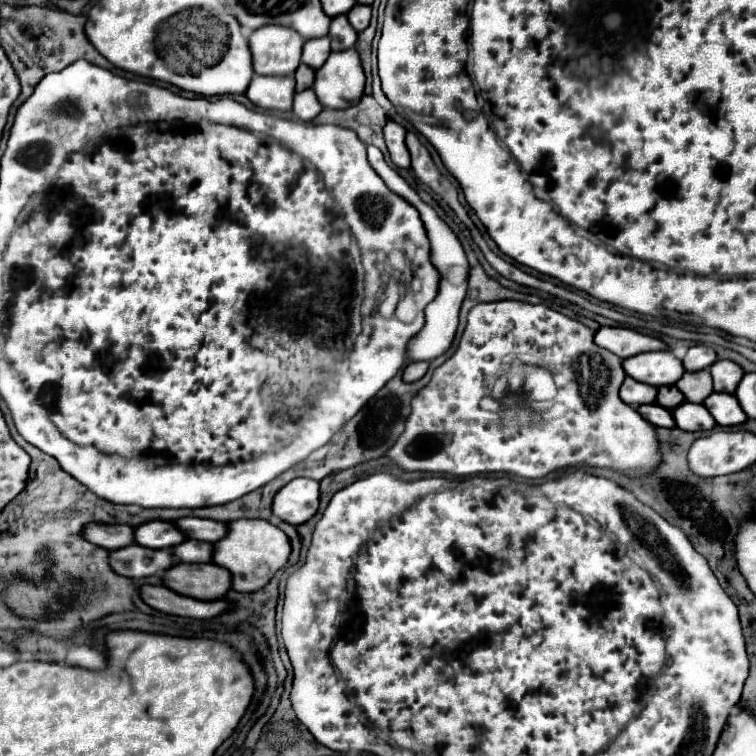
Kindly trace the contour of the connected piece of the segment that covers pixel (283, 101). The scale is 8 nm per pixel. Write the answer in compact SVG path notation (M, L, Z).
M255 75L245 91L249 101L261 109L289 111L293 107L295 79L293 77L263 77Z

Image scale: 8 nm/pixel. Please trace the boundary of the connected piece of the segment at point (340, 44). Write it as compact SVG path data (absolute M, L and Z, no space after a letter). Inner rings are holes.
M347 15L333 17L331 29L329 29L329 37L331 37L331 51L343 51L343 49L349 49L349 47L355 45L357 33L349 25Z

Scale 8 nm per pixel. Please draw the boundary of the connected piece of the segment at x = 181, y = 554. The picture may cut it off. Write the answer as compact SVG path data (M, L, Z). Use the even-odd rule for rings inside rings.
M185 539L183 543L171 547L171 553L177 561L183 561L183 563L209 563L213 545L205 543L205 541Z

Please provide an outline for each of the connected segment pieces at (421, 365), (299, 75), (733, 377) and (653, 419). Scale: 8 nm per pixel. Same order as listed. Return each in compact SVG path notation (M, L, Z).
M415 361L415 363L409 363L409 365L405 367L405 371L403 371L403 381L407 381L407 383L419 381L419 379L425 375L427 367L429 367L427 361Z
M299 65L297 71L295 71L295 79L297 79L297 91L303 91L303 89L309 89L315 81L315 71L309 67L309 65Z
M715 361L715 365L711 365L711 377L715 391L735 393L743 377L743 369L733 361Z
M651 403L651 405L639 405L637 407L639 415L643 415L651 425L655 427L675 427L675 421L671 417L671 411L663 409L661 405L657 403Z

